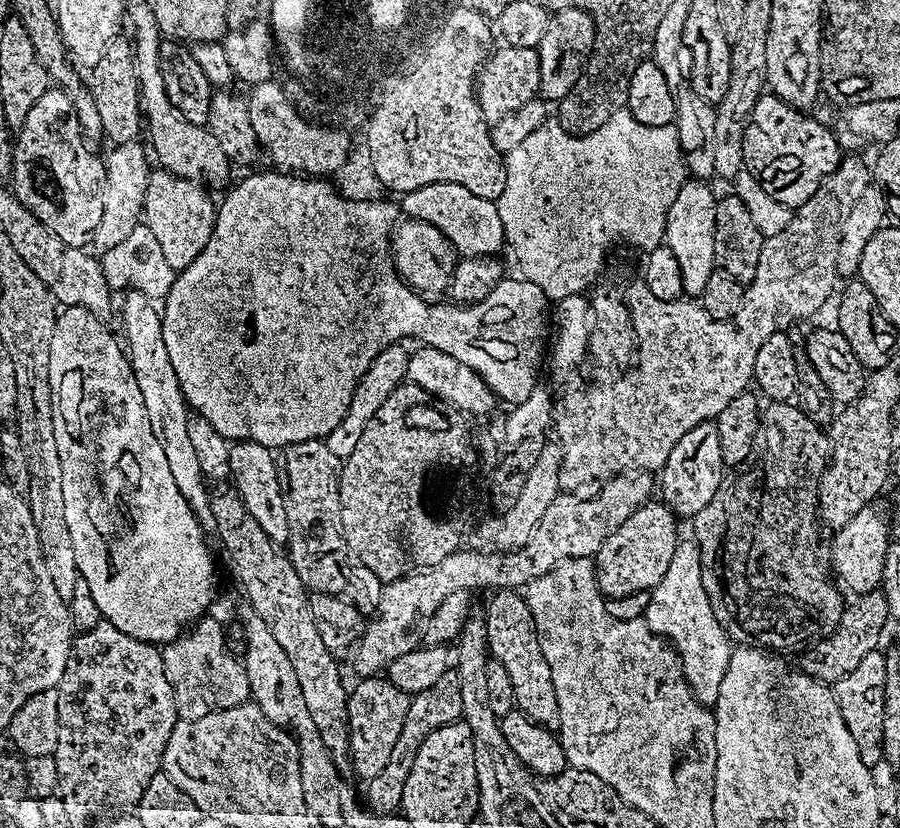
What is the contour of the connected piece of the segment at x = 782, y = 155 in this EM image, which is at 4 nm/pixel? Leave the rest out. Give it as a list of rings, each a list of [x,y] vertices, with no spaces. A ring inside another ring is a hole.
[[[761,94],[744,125],[742,138],[744,168],[774,202],[793,210],[805,204],[820,183],[835,172],[842,159],[836,140],[808,114],[801,114],[785,100],[771,94]]]

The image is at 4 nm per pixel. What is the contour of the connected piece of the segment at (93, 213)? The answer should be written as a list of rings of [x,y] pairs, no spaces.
[[[59,86],[51,87],[45,87],[33,99],[26,118],[15,133],[14,147],[10,152],[10,187],[13,193],[20,192],[21,202],[54,234],[63,236],[68,241],[80,242],[84,240],[83,236],[90,235],[100,225],[105,157],[92,152],[92,144],[86,139],[84,128],[79,124],[73,97]]]

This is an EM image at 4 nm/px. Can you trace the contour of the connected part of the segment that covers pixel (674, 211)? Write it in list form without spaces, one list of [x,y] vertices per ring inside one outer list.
[[[695,178],[685,179],[678,190],[678,198],[674,198],[674,206],[670,206],[663,243],[670,249],[681,274],[683,295],[688,298],[699,297],[706,286],[706,278],[714,270],[714,210],[718,199],[717,193],[708,189],[709,185]]]

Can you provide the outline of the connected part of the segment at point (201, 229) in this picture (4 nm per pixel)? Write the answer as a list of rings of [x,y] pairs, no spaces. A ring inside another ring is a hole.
[[[160,166],[148,173],[148,185],[146,186],[146,194],[144,195],[144,211],[142,213],[143,223],[148,224],[150,231],[158,240],[158,246],[162,250],[162,254],[166,258],[166,262],[171,269],[179,270],[185,268],[194,258],[198,258],[198,254],[206,246],[208,235],[211,234],[212,228],[216,224],[217,205],[212,204],[212,200],[208,197],[208,192],[200,184],[188,180],[187,175],[177,174],[168,171],[167,168]]]

